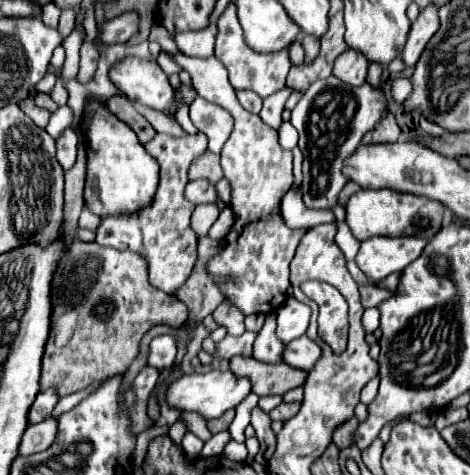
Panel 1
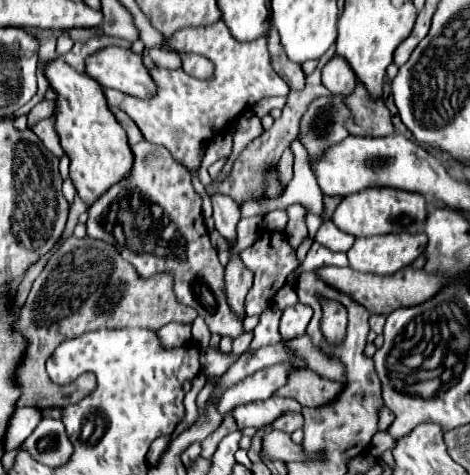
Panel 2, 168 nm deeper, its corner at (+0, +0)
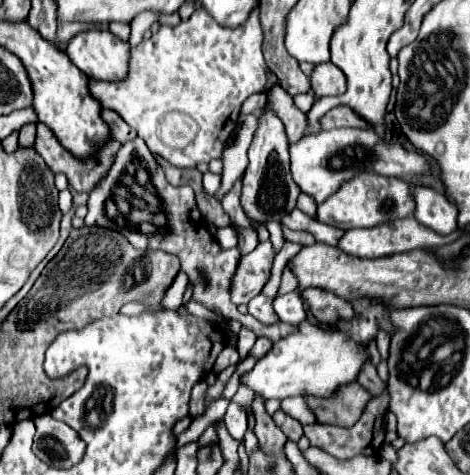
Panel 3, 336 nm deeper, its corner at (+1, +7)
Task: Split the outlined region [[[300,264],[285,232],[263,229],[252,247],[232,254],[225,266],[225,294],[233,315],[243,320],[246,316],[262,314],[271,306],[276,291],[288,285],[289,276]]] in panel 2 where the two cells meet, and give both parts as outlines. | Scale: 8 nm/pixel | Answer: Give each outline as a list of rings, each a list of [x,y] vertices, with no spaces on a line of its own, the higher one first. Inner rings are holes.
[[[263,229],[260,237],[254,241],[254,245],[238,254],[243,265],[250,269],[254,275],[252,288],[246,294],[246,315],[259,316],[262,311],[271,306],[276,291],[288,285],[289,276],[301,262],[298,260],[296,250],[290,245],[285,232],[274,230]]]
[[[232,254],[225,266],[225,294],[233,315],[240,320],[246,318],[245,300],[248,290],[252,288],[254,275],[243,265],[239,254]]]

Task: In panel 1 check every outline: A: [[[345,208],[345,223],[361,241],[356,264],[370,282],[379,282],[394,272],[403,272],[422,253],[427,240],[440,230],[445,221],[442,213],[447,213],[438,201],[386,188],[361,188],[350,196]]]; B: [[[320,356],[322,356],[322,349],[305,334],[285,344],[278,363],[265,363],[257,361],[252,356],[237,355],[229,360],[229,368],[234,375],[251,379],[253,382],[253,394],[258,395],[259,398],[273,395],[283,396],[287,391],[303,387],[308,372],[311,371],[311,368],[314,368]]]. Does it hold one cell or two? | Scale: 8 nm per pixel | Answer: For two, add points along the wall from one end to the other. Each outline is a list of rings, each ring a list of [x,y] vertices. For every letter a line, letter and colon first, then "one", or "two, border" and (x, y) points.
A: two, border (426, 240), (421, 236), (412, 235), (374, 235), (365, 238), (361, 242)
B: two, border (280, 361), (282, 360), (291, 366), (301, 368), (307, 372)

